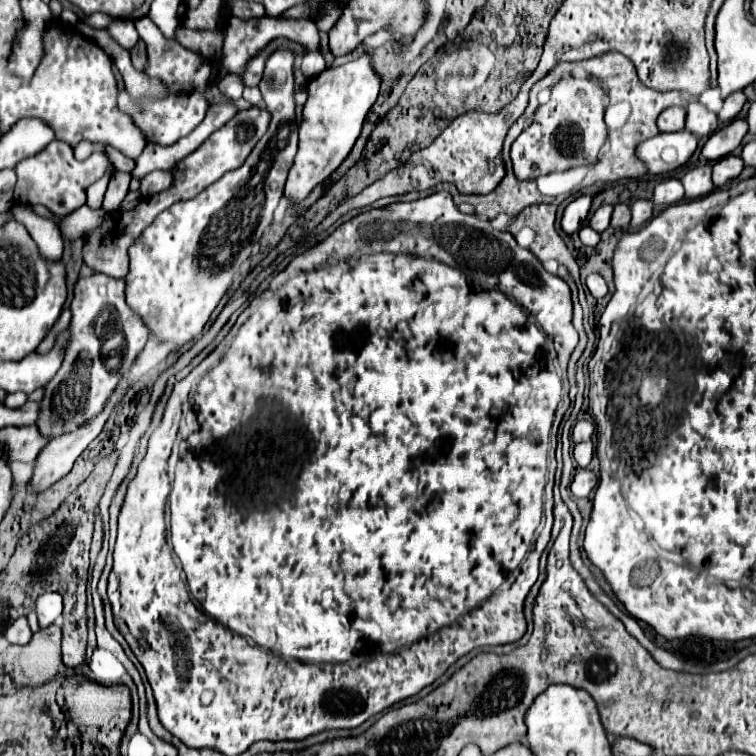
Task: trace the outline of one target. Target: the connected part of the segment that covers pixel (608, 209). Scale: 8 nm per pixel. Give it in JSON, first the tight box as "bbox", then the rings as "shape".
{"bbox":[590,205,612,233],"shape":[[[602,205],[600,209],[596,209],[596,213],[590,219],[590,227],[598,233],[602,233],[608,225],[610,225],[610,217],[612,217],[612,205]]]}

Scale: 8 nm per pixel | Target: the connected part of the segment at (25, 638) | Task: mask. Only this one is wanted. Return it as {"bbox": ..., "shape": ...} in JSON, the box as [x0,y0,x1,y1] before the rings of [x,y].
{"bbox":[4,617,32,645],"shape":[[[26,617],[16,619],[16,621],[4,631],[4,637],[6,637],[6,641],[12,643],[12,645],[26,645],[26,643],[30,641],[30,637],[32,637],[32,631],[30,631],[30,627],[28,627],[28,623],[26,623]]]}

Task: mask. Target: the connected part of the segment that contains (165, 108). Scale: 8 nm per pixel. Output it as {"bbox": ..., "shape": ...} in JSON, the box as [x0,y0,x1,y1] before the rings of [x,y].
{"bbox":[118,17,212,145],"shape":[[[148,17],[136,19],[134,25],[136,25],[140,39],[148,47],[146,75],[162,79],[170,87],[170,95],[166,99],[148,99],[142,105],[136,105],[126,91],[120,91],[118,107],[124,113],[132,115],[136,125],[146,133],[148,141],[154,141],[158,145],[172,145],[180,137],[186,137],[188,133],[192,133],[202,123],[206,109],[208,109],[208,103],[204,99],[204,91],[210,85],[212,67],[206,59],[202,59],[200,53],[194,53],[194,51],[182,47],[178,41],[168,41]]]}

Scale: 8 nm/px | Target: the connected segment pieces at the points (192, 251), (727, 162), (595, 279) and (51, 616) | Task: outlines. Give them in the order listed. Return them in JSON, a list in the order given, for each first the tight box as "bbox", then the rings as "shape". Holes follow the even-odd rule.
[{"bbox":[126,49,298,349],"shape":[[[278,49],[266,61],[264,77],[258,87],[262,91],[264,107],[272,115],[272,121],[264,137],[258,141],[258,145],[246,159],[246,163],[240,169],[226,173],[222,179],[212,183],[194,199],[174,203],[168,211],[162,211],[154,219],[154,223],[144,229],[140,241],[128,249],[130,255],[130,273],[126,275],[128,307],[148,325],[148,329],[160,343],[174,343],[176,349],[180,349],[184,343],[192,341],[202,333],[212,311],[230,289],[242,261],[246,261],[252,255],[252,247],[260,241],[264,229],[272,223],[272,213],[278,207],[278,201],[284,193],[286,175],[298,151],[298,121],[294,111],[292,65],[294,65],[294,55],[290,49]],[[256,191],[264,193],[264,201],[256,201]]]},{"bbox":[712,155,744,187],"shape":[[[728,155],[724,159],[718,159],[712,167],[712,179],[714,179],[714,185],[716,187],[724,187],[726,183],[734,181],[744,169],[744,161],[742,157],[736,157],[736,155]]]},{"bbox":[586,273,608,299],"shape":[[[598,273],[588,275],[588,277],[586,277],[586,285],[588,285],[590,293],[592,293],[596,299],[600,299],[600,297],[604,297],[604,295],[608,293],[608,285],[606,285],[606,281],[602,279],[602,275],[598,275]]]},{"bbox":[36,593,62,627],"shape":[[[42,593],[36,599],[38,625],[48,627],[62,615],[62,597],[58,593]]]}]

